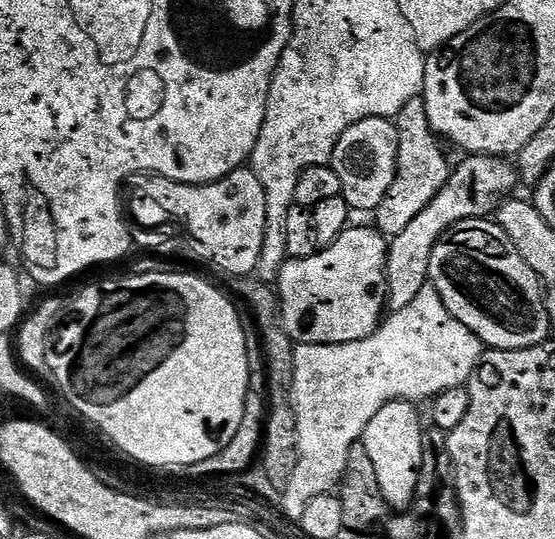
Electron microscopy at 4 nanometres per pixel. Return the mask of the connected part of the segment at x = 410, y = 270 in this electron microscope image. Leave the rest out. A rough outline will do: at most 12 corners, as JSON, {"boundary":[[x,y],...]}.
{"boundary":[[468,155],[446,185],[391,236],[387,310],[429,286],[441,235],[495,216],[515,192],[507,158]]}

